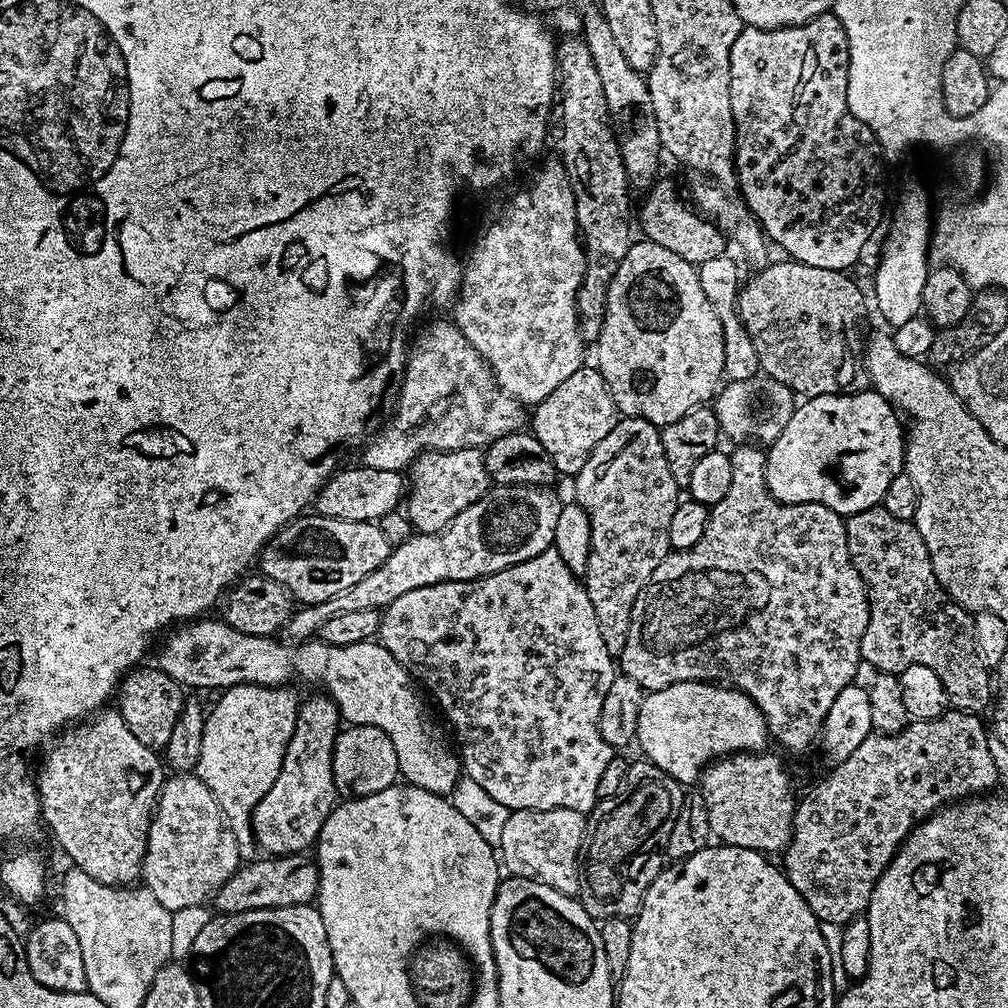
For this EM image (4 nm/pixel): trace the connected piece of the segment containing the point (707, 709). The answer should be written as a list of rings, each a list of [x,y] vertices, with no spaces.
[[[691,680],[690,682],[674,682],[674,686],[666,686],[657,692],[649,692],[642,702],[642,710],[638,714],[638,730],[636,740],[642,751],[643,759],[658,766],[670,778],[674,778],[682,786],[692,786],[701,779],[706,766],[717,758],[731,756],[733,752],[762,752],[769,747],[770,733],[768,723],[758,710],[758,706],[745,692],[719,682]]]

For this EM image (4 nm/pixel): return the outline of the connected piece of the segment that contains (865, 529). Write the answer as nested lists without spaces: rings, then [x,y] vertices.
[[[877,506],[847,517],[844,529],[852,564],[868,591],[868,625],[860,639],[861,661],[873,664],[876,672],[897,674],[906,666],[930,666],[942,678],[953,709],[987,713],[994,704],[993,673],[976,645],[973,613],[941,588],[915,523],[894,518],[890,510]]]

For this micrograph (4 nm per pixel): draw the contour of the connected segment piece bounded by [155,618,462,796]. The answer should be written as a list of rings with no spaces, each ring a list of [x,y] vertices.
[[[197,618],[195,620],[189,620],[181,623],[179,626],[173,627],[171,631],[163,637],[163,640],[165,639],[164,645],[161,646],[160,653],[157,654],[155,663],[170,678],[174,678],[177,684],[188,690],[191,690],[191,688],[216,688],[215,690],[223,690],[226,688],[233,688],[239,684],[261,684],[264,688],[278,688],[281,686],[291,685],[293,683],[291,680],[294,679],[295,676],[301,676],[301,678],[308,684],[321,684],[321,686],[324,687],[321,689],[323,689],[327,695],[332,697],[332,700],[336,703],[336,708],[340,711],[341,717],[343,717],[349,725],[365,724],[366,726],[378,726],[384,731],[384,733],[390,738],[390,742],[394,746],[394,750],[398,754],[400,776],[403,777],[407,783],[418,786],[422,790],[430,790],[434,794],[442,796],[451,793],[452,787],[454,787],[460,780],[462,775],[462,761],[453,749],[452,752],[448,749],[448,740],[444,737],[445,729],[443,727],[440,729],[438,725],[432,724],[431,714],[424,709],[424,704],[420,701],[419,694],[416,693],[417,685],[414,683],[412,675],[410,675],[409,672],[400,665],[398,658],[394,658],[394,654],[390,654],[390,650],[386,650],[384,648],[383,644],[367,640],[366,642],[358,642],[354,646],[330,646],[319,638],[313,638],[309,640],[307,644],[297,646],[294,644],[285,644],[283,640],[270,636],[251,636],[250,634],[242,634],[238,630],[234,630],[234,626],[225,624],[223,619],[208,619],[212,618]]]

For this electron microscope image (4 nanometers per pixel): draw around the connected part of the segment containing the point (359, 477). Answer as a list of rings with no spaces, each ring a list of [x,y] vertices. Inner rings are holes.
[[[357,466],[344,468],[341,472],[333,471],[317,492],[314,508],[319,515],[326,518],[342,518],[346,522],[379,522],[384,515],[397,511],[405,500],[404,472]]]

